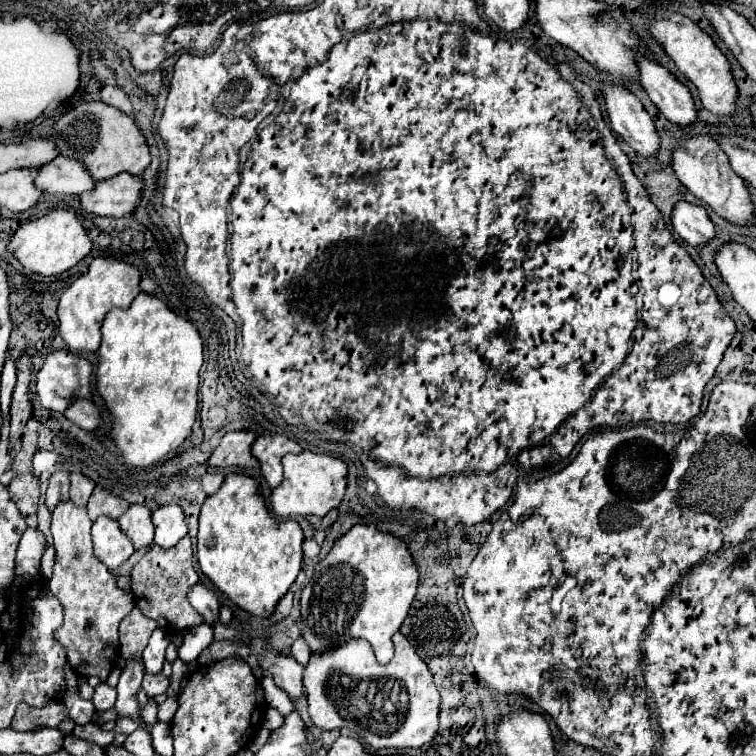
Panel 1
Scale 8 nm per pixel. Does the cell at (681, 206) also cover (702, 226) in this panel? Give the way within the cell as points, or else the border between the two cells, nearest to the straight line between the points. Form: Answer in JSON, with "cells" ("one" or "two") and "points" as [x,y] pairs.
{"cells":"one","points":[[697,224]]}

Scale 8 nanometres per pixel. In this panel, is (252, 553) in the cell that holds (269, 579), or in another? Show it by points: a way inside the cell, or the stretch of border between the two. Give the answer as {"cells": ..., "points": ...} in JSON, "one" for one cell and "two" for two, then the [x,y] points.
{"cells":"one","points":[[253,570]]}

